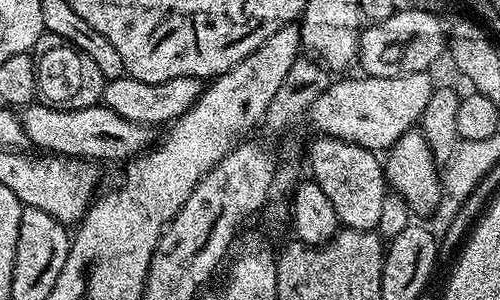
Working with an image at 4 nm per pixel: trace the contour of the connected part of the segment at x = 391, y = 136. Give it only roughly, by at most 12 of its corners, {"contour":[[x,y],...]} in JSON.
{"contour":[[428,73],[333,80],[317,134],[387,151],[419,122]]}

